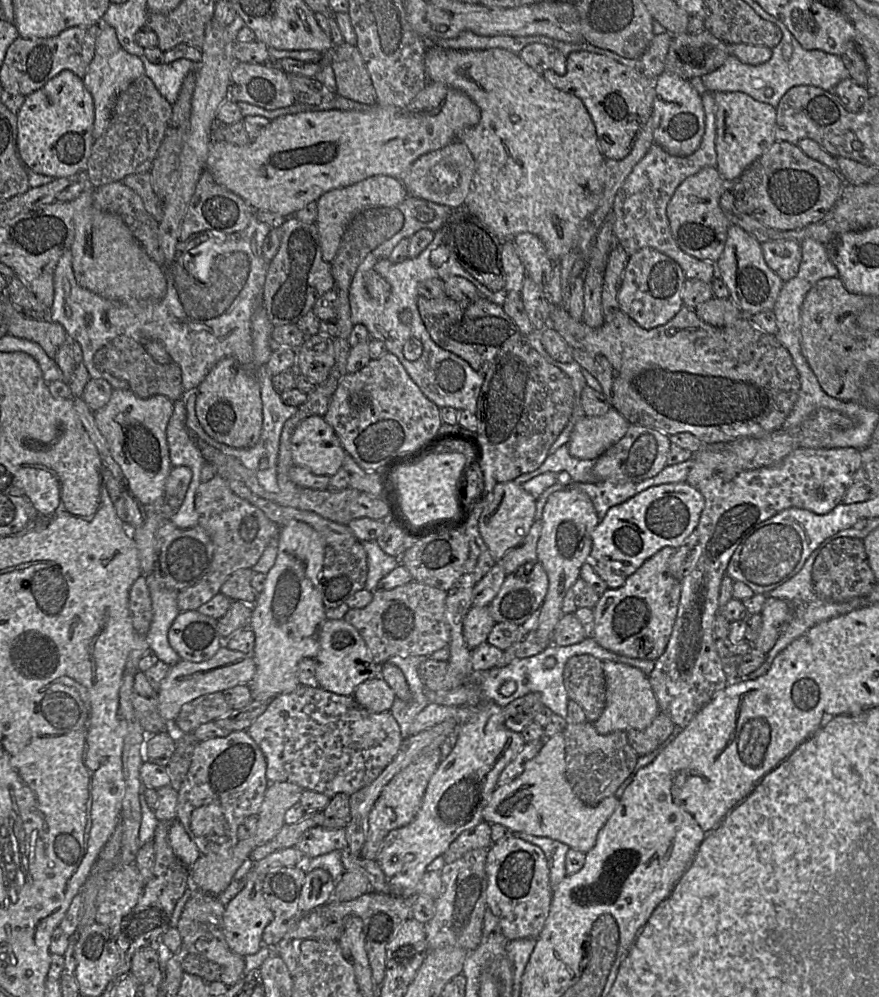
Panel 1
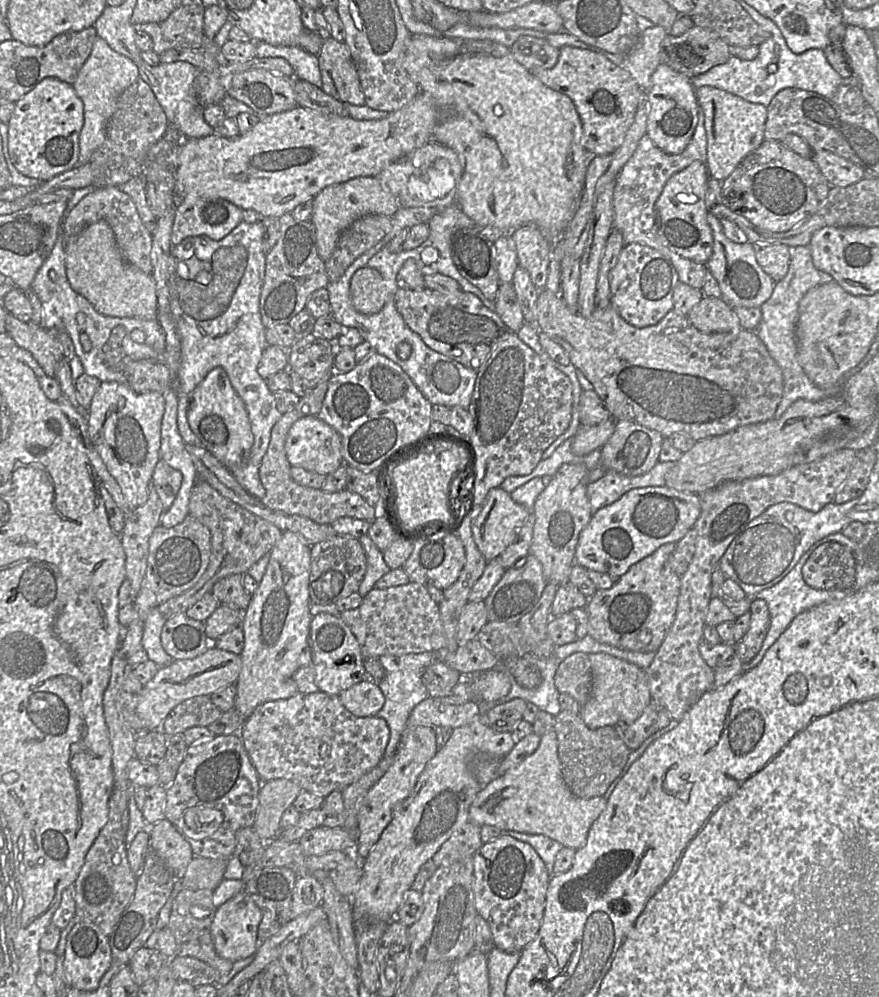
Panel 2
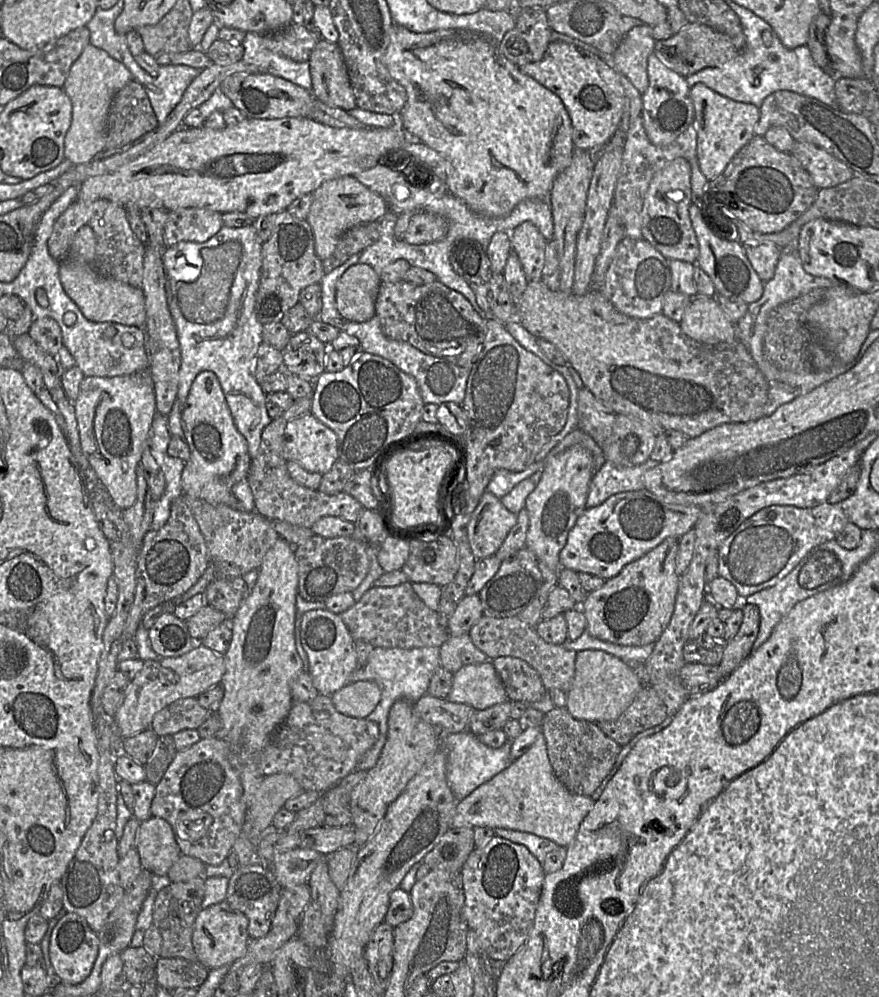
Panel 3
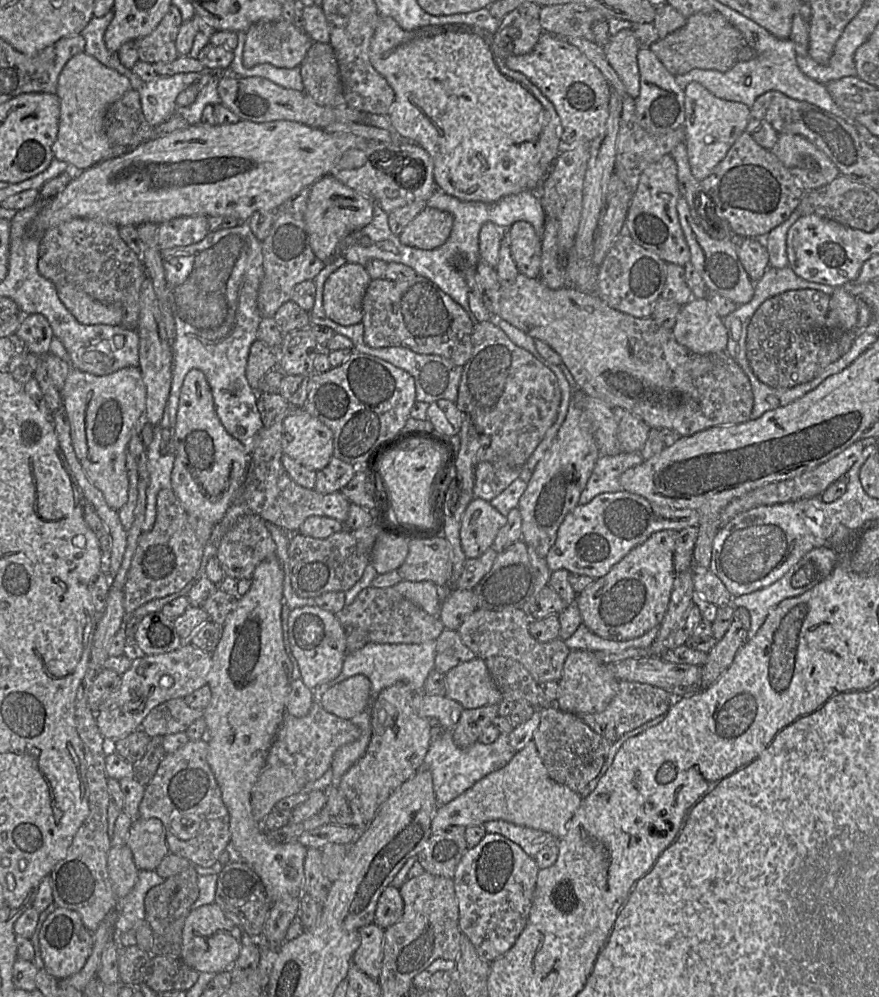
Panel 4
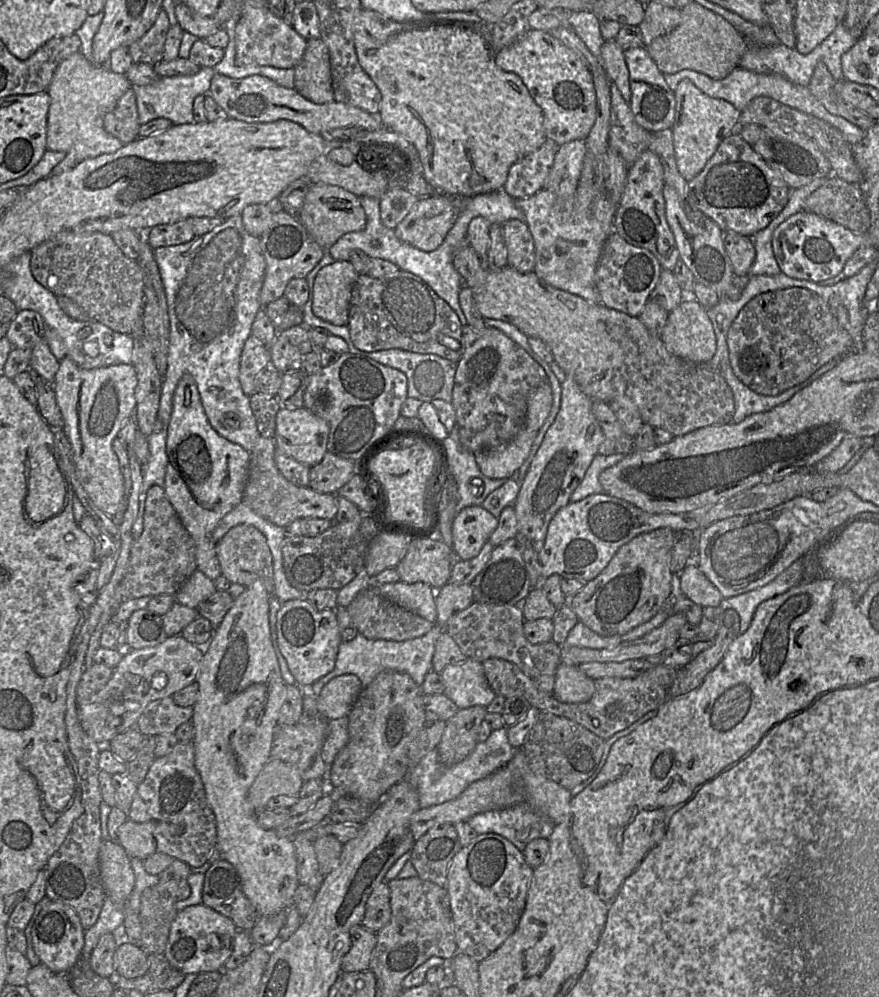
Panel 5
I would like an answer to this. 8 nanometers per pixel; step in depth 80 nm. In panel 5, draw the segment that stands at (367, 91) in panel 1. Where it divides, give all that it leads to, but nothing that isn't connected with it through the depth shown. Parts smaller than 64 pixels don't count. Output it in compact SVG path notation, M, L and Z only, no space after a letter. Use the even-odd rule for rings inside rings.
M320 38L307 40L303 57L294 70L294 89L304 98L316 104L334 102L329 50Z

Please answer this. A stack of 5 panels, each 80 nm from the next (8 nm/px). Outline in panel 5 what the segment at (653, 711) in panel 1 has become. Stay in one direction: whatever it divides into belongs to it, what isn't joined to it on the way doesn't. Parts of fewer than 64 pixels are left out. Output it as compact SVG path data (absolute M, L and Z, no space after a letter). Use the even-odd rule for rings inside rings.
M560 663L554 678L552 695L560 702L587 702L595 692L595 680L582 672L578 665Z

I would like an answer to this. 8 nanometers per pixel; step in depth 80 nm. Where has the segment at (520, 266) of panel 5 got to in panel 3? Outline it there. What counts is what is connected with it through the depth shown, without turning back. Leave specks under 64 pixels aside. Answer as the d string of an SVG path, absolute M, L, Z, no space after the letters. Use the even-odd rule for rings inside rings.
M529 221L510 232L512 250L517 255L528 281L541 281L547 240Z

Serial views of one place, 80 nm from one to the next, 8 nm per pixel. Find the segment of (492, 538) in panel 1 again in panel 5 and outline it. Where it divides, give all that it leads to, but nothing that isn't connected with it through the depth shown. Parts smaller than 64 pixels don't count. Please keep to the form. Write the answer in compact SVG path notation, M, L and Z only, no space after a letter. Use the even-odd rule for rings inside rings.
M481 505L468 506L455 516L452 525L452 551L456 560L477 556L498 526L498 518Z

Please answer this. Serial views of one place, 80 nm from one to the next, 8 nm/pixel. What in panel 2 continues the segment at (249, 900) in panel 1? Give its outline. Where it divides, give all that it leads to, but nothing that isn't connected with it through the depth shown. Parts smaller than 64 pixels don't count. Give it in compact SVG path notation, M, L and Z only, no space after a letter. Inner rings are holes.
M244 890L217 907L210 933L218 955L232 962L253 956L259 945L257 931L261 919L260 908Z

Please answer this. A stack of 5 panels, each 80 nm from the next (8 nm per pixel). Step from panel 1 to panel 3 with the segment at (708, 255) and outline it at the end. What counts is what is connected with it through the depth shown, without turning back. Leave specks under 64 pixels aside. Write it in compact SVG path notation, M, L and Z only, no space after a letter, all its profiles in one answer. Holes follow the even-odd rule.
M676 158L653 176L646 192L642 219L642 239L647 241L666 259L696 263L699 244L692 227L689 209L693 202L691 166L684 158Z

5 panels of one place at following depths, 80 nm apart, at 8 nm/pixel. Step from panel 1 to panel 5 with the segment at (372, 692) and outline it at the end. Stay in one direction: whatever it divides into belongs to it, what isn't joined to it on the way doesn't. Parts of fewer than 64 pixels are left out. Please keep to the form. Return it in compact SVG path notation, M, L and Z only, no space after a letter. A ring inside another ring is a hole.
M353 674L332 678L316 698L317 714L328 721L347 717L363 688L360 679Z

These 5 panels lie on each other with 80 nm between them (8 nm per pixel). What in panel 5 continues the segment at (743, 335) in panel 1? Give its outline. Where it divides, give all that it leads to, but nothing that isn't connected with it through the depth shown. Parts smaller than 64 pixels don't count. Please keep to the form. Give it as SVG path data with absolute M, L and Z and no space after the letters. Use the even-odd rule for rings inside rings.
M510 266L502 269L490 269L486 282L479 288L471 288L474 292L474 299L478 313L484 319L495 319L509 323L519 329L526 336L543 341L553 354L554 361L571 377L580 389L592 400L609 403L617 399L629 399L637 408L637 411L645 424L653 428L660 428L673 434L675 437L685 435L694 430L720 424L733 422L735 412L735 401L733 392L726 383L720 370L709 362L693 363L672 354L659 336L650 334L644 324L637 317L609 309L600 303L590 303L583 298L549 286L538 278L535 273L520 273Z

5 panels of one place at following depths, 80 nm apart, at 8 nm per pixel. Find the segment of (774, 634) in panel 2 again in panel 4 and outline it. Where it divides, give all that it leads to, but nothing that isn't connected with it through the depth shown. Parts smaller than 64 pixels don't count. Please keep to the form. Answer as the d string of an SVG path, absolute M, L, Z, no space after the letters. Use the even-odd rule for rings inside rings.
M795 565L778 581L772 585L738 597L733 597L731 605L744 607L749 611L751 625L748 632L749 638L756 635L761 625L767 618L769 612L781 601L787 598L799 596L814 586L794 587L792 580L798 578L799 572L796 572Z

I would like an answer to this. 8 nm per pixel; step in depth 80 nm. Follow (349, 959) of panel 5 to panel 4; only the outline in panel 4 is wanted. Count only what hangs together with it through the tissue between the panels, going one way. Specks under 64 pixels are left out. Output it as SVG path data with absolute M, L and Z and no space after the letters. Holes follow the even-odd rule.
M369 924L359 929L360 945L354 952L352 963L366 975L378 981L382 966L384 929Z

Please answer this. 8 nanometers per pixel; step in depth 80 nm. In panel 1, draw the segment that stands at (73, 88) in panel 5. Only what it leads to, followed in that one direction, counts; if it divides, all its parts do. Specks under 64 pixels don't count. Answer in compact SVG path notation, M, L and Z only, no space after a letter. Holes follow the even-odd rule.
M101 19L97 24L100 27L100 31L96 37L94 57L82 78L84 86L93 98L94 123L92 134L95 140L105 132L119 93L144 74L142 61L122 48L117 39L115 29L106 22L101 21Z

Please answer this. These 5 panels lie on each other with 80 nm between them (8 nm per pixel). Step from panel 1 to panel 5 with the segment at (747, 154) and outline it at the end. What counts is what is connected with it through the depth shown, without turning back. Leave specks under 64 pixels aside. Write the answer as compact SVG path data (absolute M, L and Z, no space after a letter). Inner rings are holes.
M688 79L679 82L674 95L677 112L670 130L675 160L679 173L689 182L702 171L725 137L740 133L741 111L727 101L708 96Z

